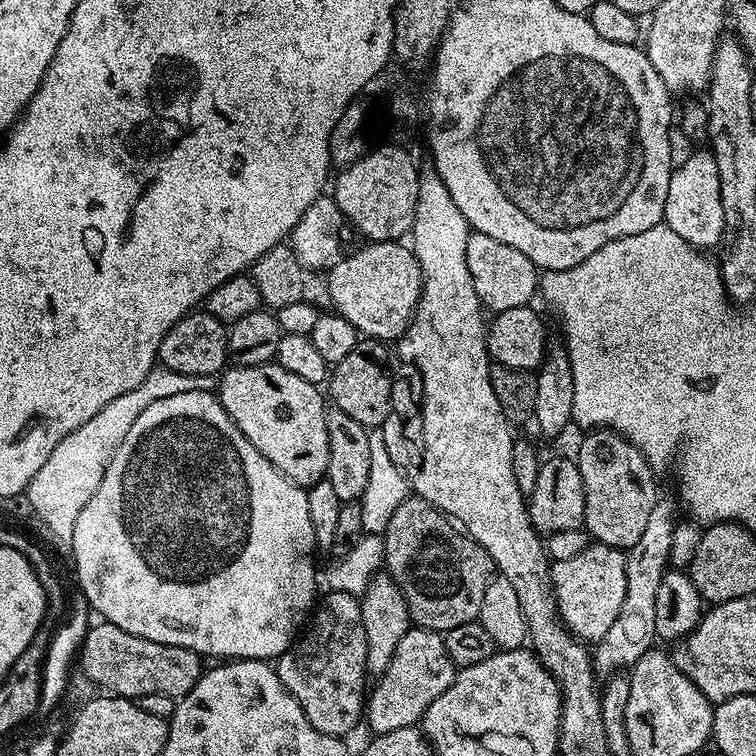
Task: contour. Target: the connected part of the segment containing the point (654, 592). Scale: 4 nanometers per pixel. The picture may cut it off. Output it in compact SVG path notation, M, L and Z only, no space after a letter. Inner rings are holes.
M664 498L657 499L654 510L650 510L650 522L646 522L646 530L642 530L638 542L627 549L626 598L622 598L622 610L618 610L614 626L606 630L602 639L595 641L591 653L592 667L597 677L607 678L615 672L631 669L647 652L653 651L652 640L657 639L654 630L654 598L658 595L658 582L662 582L665 572L670 568L671 542L677 520L678 515L672 509L671 502Z

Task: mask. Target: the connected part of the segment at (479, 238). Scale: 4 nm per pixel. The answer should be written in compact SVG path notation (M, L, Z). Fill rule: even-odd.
M469 231L466 242L466 266L470 266L470 278L474 278L474 290L481 305L489 313L523 308L533 303L532 295L534 297L537 295L536 265L530 258L526 258L526 254L522 254L522 250L514 250L514 246L506 246L506 242L490 238L490 234Z

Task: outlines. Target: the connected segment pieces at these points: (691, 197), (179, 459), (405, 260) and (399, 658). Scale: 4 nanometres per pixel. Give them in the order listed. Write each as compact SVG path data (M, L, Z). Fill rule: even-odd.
M693 150L686 162L679 167L673 167L670 190L666 194L663 223L691 248L712 250L708 248L715 249L721 243L724 235L722 190L718 178L718 162L711 151Z
M190 390L186 394L173 394L170 398L158 398L158 402L150 402L150 406L146 406L146 410L138 414L138 419L134 426L130 426L126 438L122 438L119 446L112 451L106 474L102 474L102 482L98 490L94 490L94 498L90 498L82 514L78 514L70 547L72 556L76 559L79 591L88 601L93 613L101 612L104 615L101 617L107 623L126 630L126 634L150 638L150 642L189 648L199 652L204 658L220 656L216 658L275 661L297 639L317 599L316 564L312 561L312 552L315 553L317 547L314 526L310 526L308 493L282 475L265 456L254 450L254 446L250 446L246 434L242 434L230 414L226 414L216 392Z
M377 240L363 245L357 252L349 251L341 255L340 259L327 269L326 279L332 308L354 326L361 337L373 336L376 340L389 340L395 342L401 334L408 329L408 323L412 321L412 315L416 313L416 304L420 301L422 290L422 274L416 261L416 255L412 253L407 243L394 240Z
M409 627L408 632L402 634L402 642L398 642L398 650L394 650L394 658L390 658L390 666L386 666L386 674L378 677L376 689L374 684L367 697L366 724L368 720L373 728L371 731L376 734L419 725L434 698L442 695L454 682L457 671L441 633Z

